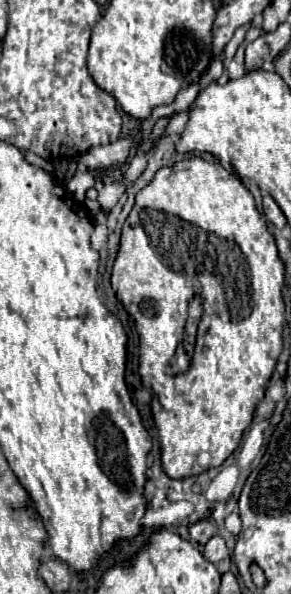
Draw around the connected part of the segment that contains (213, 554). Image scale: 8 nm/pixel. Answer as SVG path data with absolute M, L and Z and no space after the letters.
M214 535L206 547L204 547L204 557L218 569L220 575L230 571L230 553L226 549L226 543L220 535Z

